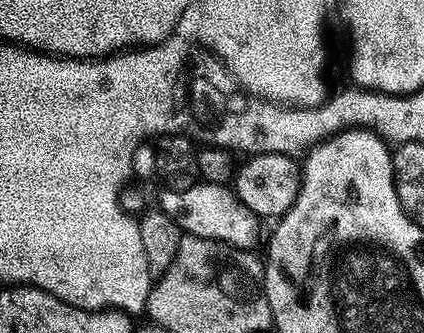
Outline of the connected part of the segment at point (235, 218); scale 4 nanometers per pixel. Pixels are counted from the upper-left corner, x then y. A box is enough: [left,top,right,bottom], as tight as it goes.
[157,181,259,248]

